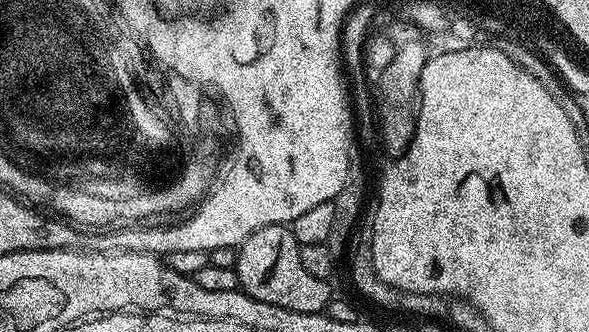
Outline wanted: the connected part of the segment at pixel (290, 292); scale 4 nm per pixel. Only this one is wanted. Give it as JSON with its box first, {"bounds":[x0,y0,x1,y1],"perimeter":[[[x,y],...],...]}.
{"bounds":[235,223,333,315],"perimeter":[[[274,223],[258,227],[238,246],[235,272],[241,290],[257,301],[281,305],[281,309],[293,309],[293,313],[317,315],[326,312],[327,304],[333,298],[332,284],[328,280],[313,277],[313,273],[308,273],[305,265],[301,265],[300,246],[293,237],[290,226]]]}

